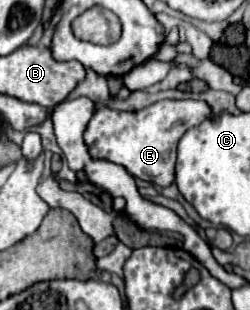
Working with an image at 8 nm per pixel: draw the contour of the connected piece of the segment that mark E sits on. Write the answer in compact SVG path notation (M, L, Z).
M196 99L158 101L136 113L102 107L92 115L84 139L88 147L92 147L92 155L100 155L100 159L112 159L112 163L122 165L130 175L160 187L168 187L174 183L176 145L180 137L190 127L196 127L208 119L210 113L210 105Z

